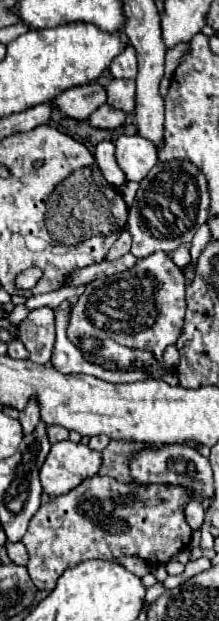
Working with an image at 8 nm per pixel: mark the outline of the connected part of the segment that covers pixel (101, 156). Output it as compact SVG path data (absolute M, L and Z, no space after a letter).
M99 142L95 148L95 158L97 164L105 176L105 180L113 186L113 188L121 188L125 184L125 174L119 168L117 160L115 160L115 146L113 142Z

